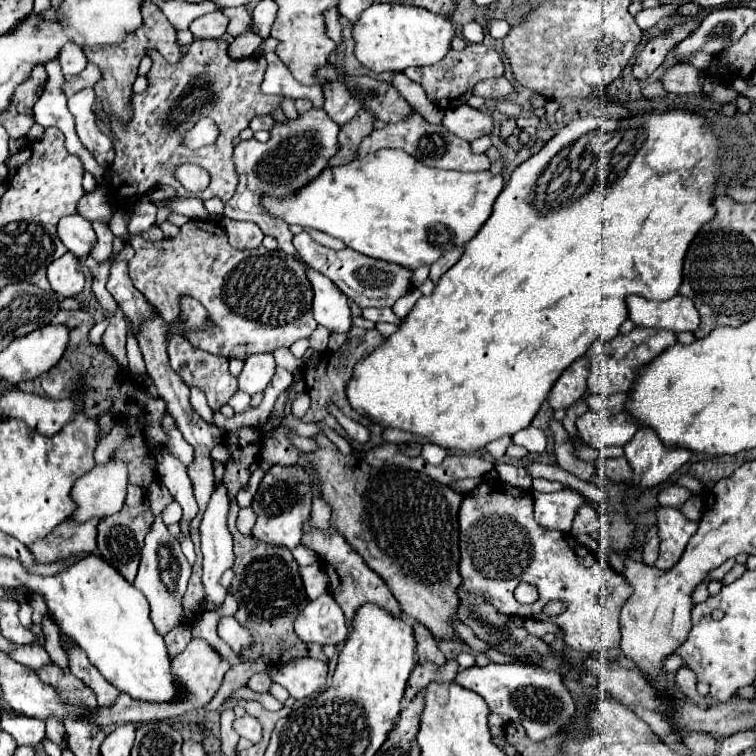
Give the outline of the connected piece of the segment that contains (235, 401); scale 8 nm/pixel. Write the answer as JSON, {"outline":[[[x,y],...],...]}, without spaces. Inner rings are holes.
{"outline":[[[237,391],[235,397],[231,397],[229,405],[235,409],[235,413],[242,413],[251,408],[251,396],[243,391]]]}

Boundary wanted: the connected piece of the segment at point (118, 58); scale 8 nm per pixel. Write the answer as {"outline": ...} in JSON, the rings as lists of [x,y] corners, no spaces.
{"outline":[[[149,3],[147,7],[143,7],[143,25],[131,37],[127,37],[123,45],[111,45],[107,49],[85,49],[87,61],[95,63],[103,73],[103,81],[95,85],[95,95],[99,97],[103,111],[113,113],[121,123],[131,121],[131,107],[133,107],[131,95],[133,95],[133,83],[137,77],[137,67],[143,55],[147,55],[149,51],[159,51],[161,57],[165,57],[169,63],[175,63],[181,57],[181,47],[177,45],[175,29],[155,3]]]}

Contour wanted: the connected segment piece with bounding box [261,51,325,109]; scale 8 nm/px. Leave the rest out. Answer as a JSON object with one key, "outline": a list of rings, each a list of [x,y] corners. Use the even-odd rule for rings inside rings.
{"outline":[[[269,51],[265,55],[269,67],[265,71],[265,79],[263,79],[263,85],[261,85],[261,91],[263,93],[275,93],[275,95],[285,95],[285,97],[291,97],[291,99],[301,99],[301,97],[307,97],[313,101],[313,107],[315,109],[321,109],[323,107],[323,89],[317,87],[317,85],[301,85],[295,77],[291,77],[289,69],[283,67],[283,61],[277,57],[275,51]]]}

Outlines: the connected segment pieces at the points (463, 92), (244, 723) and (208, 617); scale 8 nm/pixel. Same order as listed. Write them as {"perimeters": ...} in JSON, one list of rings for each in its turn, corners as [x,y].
{"perimeters":[[[[469,43],[463,51],[449,51],[443,60],[435,65],[419,67],[407,67],[403,73],[409,75],[411,81],[419,83],[425,93],[427,93],[427,99],[439,107],[439,109],[453,109],[455,105],[463,105],[469,101],[469,97],[473,95],[473,87],[483,81],[483,79],[491,79],[491,77],[501,77],[505,71],[503,67],[503,59],[501,55],[487,47],[487,45],[473,45]]],[[[245,715],[245,717],[241,717],[241,719],[235,719],[233,727],[235,727],[235,731],[237,731],[241,737],[245,737],[245,739],[249,739],[249,741],[253,741],[253,743],[259,743],[261,737],[263,737],[263,727],[261,727],[261,723],[259,723],[255,717],[251,717],[251,715]]],[[[205,611],[205,613],[201,613],[201,615],[195,619],[197,623],[191,627],[193,637],[207,639],[209,645],[213,645],[217,653],[221,653],[221,657],[225,657],[231,665],[235,665],[235,663],[239,663],[239,659],[235,657],[235,653],[231,653],[231,649],[227,649],[227,645],[225,645],[225,643],[219,639],[219,635],[215,633],[215,621],[217,621],[217,619],[219,619],[219,615],[217,615],[215,611]]]]}

